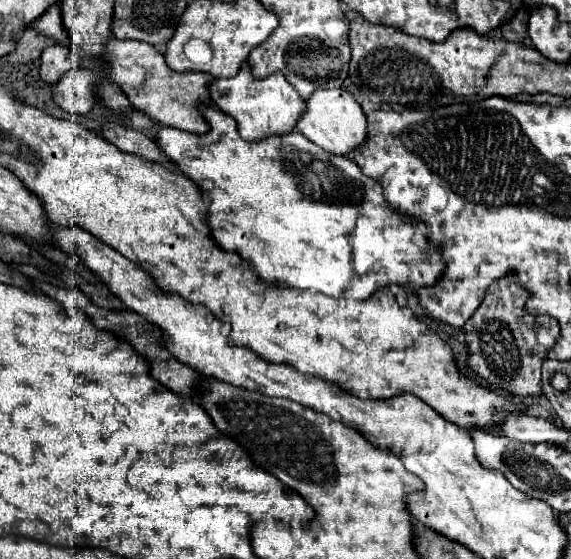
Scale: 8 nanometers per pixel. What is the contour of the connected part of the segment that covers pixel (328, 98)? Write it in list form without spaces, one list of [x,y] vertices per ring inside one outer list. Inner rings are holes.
[[[318,89],[306,103],[308,111],[298,121],[296,129],[324,151],[332,155],[350,155],[356,147],[360,147],[366,141],[368,133],[364,109],[346,89]]]

